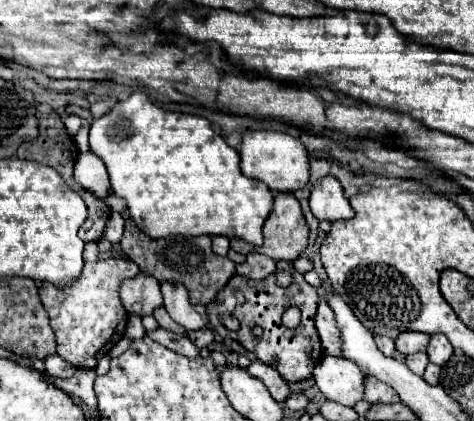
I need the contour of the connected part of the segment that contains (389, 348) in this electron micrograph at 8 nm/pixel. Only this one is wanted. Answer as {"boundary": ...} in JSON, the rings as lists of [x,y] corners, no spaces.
{"boundary":[[[376,334],[376,344],[378,344],[378,348],[380,348],[386,356],[394,356],[394,352],[396,352],[396,344],[394,344],[394,340],[390,340],[388,336],[380,336],[380,334]]]}

